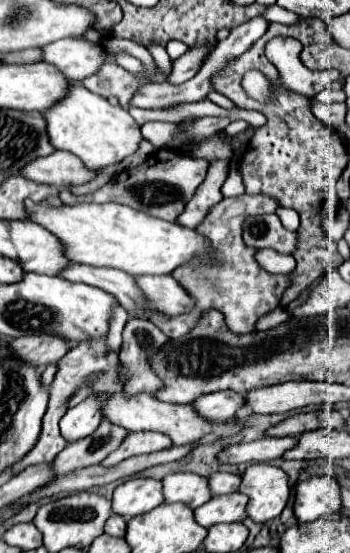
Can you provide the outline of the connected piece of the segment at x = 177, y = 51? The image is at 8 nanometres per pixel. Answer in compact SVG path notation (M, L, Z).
M170 40L168 46L166 46L166 52L168 52L168 56L170 56L172 60L180 58L186 50L188 50L188 46L186 46L184 42L178 42L178 40Z

